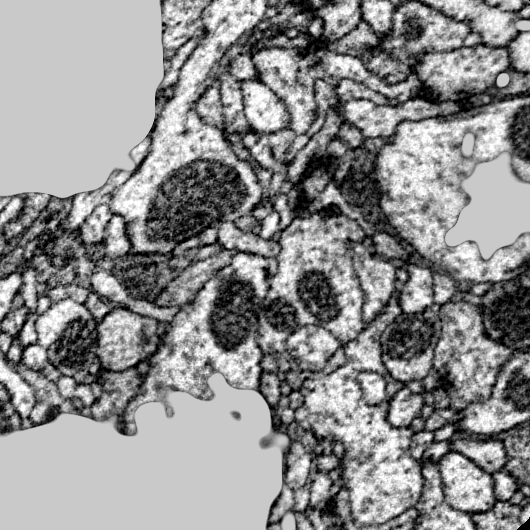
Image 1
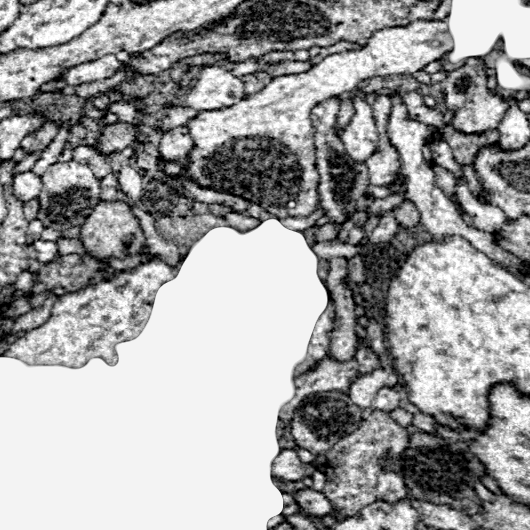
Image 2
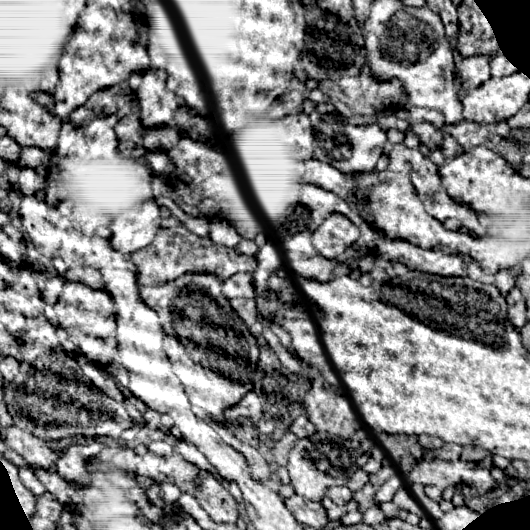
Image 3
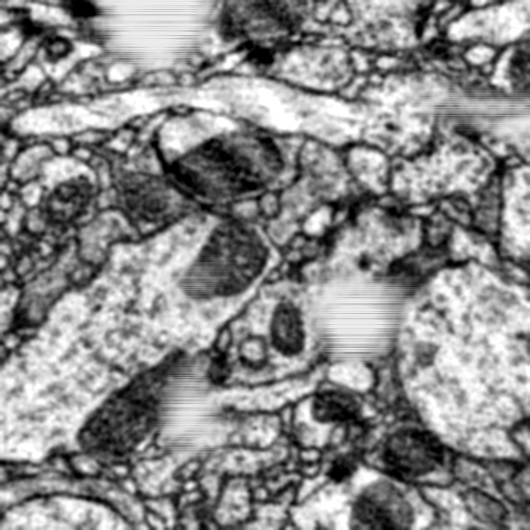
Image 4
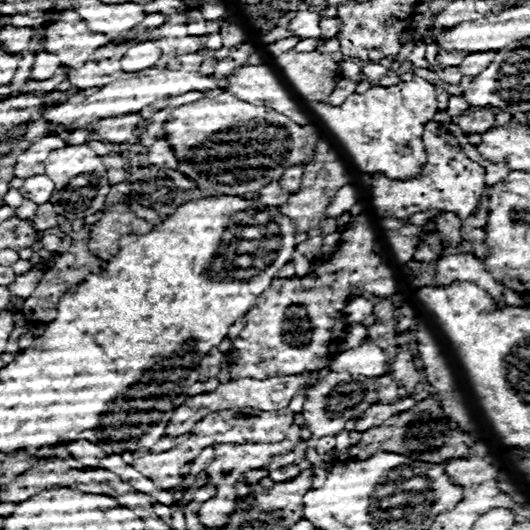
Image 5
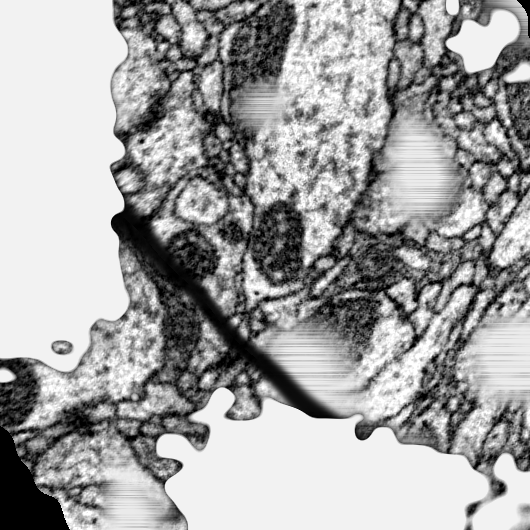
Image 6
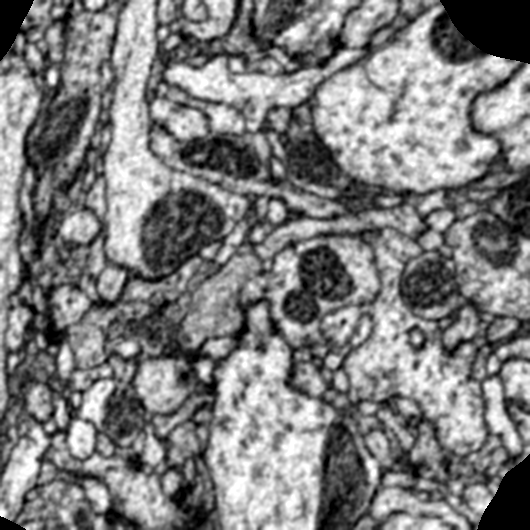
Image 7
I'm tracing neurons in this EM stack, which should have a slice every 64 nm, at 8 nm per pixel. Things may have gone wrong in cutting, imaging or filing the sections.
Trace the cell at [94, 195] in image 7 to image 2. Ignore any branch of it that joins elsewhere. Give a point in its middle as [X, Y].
[254, 84]

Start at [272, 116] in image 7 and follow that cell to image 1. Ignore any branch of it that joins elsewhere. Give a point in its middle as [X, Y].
[352, 136]

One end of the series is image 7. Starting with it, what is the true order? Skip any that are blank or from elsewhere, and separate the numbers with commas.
7, 2, 1, 6, 3, 4, 5

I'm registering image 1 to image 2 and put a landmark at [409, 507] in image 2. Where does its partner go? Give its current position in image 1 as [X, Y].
[529, 361]

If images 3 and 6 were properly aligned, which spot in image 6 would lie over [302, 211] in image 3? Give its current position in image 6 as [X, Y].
[177, 241]

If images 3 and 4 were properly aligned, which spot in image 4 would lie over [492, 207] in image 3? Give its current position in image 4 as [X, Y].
[194, 500]

